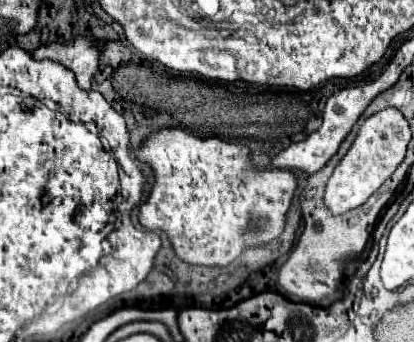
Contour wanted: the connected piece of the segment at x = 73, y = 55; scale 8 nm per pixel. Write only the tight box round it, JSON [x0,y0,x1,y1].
[31,38,101,90]

